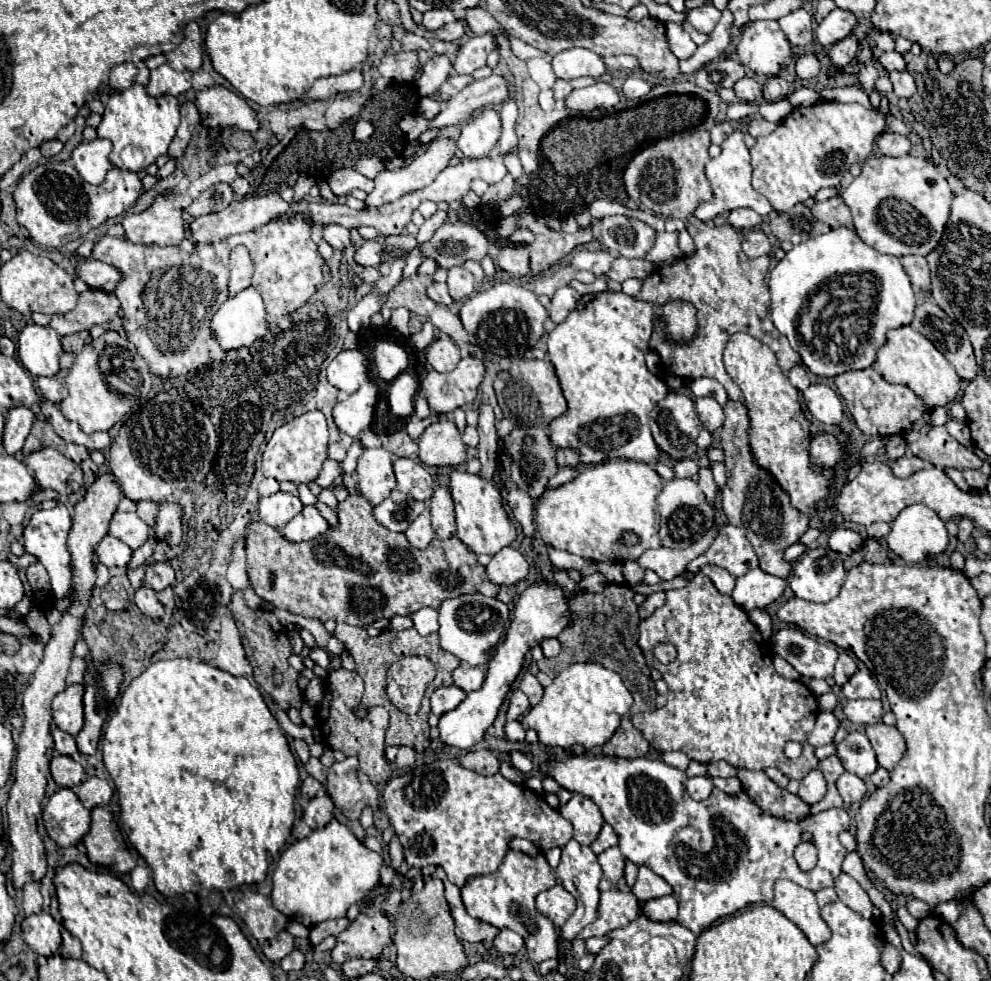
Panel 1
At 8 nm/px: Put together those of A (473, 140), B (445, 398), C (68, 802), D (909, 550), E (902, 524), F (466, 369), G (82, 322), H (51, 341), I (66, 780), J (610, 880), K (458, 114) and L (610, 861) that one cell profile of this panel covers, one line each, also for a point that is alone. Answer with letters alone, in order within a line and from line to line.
A
B F
C
D E
G
H
I
J L
K

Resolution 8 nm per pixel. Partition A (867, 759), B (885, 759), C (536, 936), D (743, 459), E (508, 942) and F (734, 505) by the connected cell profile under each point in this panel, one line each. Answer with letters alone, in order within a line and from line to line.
A
B
C
D F
E

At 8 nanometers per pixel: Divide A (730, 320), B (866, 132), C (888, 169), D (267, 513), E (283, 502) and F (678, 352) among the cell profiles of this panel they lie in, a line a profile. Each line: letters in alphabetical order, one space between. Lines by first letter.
A F
B
C
D E

